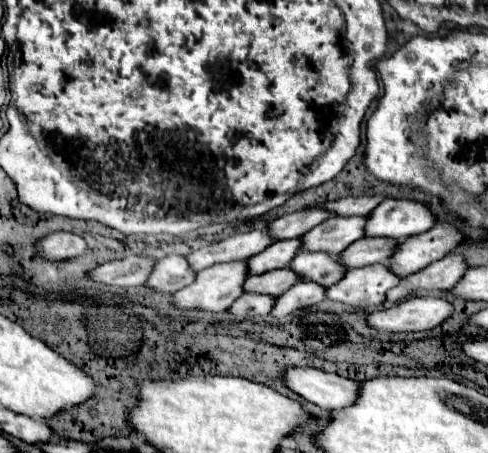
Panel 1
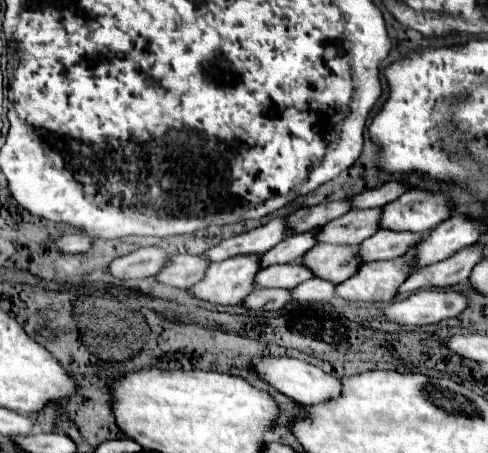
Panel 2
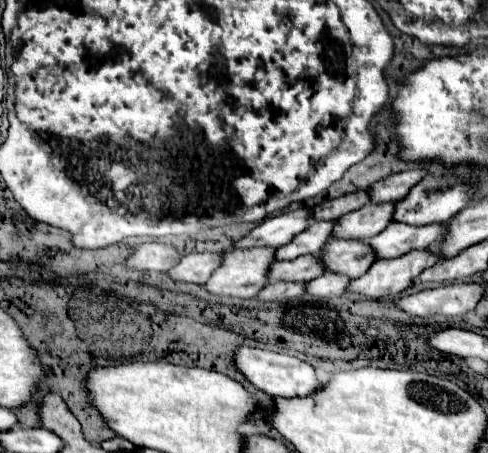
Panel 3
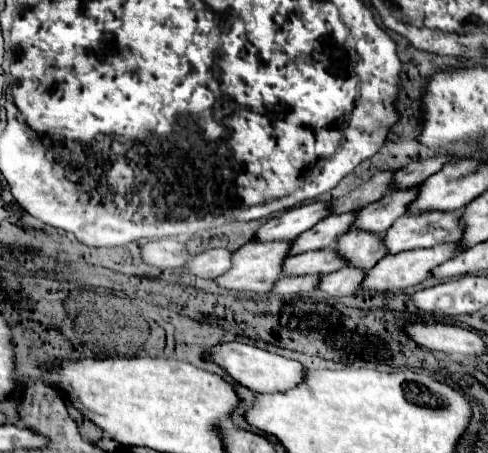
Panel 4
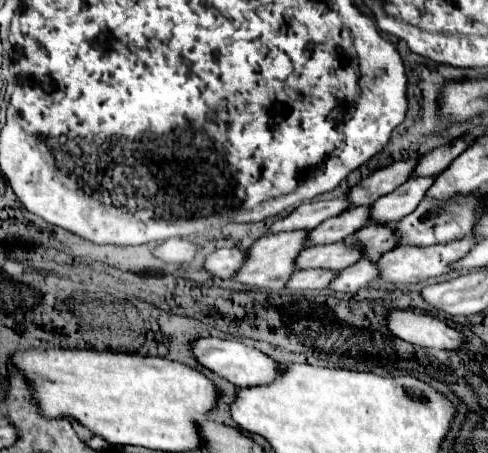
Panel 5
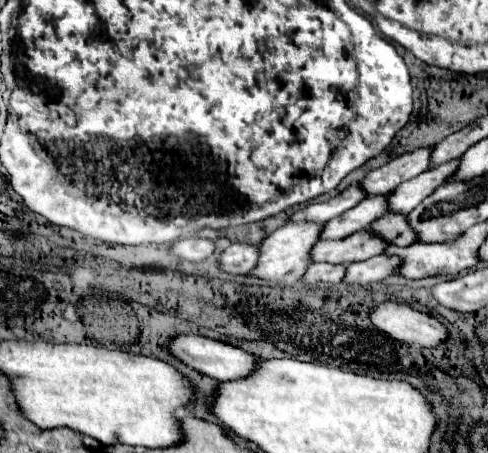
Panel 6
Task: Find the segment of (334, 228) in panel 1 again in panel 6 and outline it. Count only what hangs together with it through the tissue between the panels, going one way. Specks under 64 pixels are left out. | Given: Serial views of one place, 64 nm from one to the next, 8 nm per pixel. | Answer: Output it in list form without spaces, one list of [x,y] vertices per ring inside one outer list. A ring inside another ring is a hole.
[[[460,158],[450,160],[448,164],[440,164],[432,170],[422,172],[416,178],[400,184],[388,198],[390,212],[402,212],[402,214],[412,212],[426,196],[430,196],[440,184],[444,184],[450,176],[454,176],[458,164],[460,164]]]

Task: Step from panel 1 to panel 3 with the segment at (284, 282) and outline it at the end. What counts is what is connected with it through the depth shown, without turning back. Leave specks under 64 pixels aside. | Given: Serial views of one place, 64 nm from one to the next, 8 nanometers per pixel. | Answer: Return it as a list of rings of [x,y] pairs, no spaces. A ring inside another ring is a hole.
[[[300,256],[296,260],[280,260],[272,264],[268,274],[268,282],[276,280],[292,280],[292,282],[308,282],[316,276],[322,276],[326,268],[320,264],[318,256]]]

